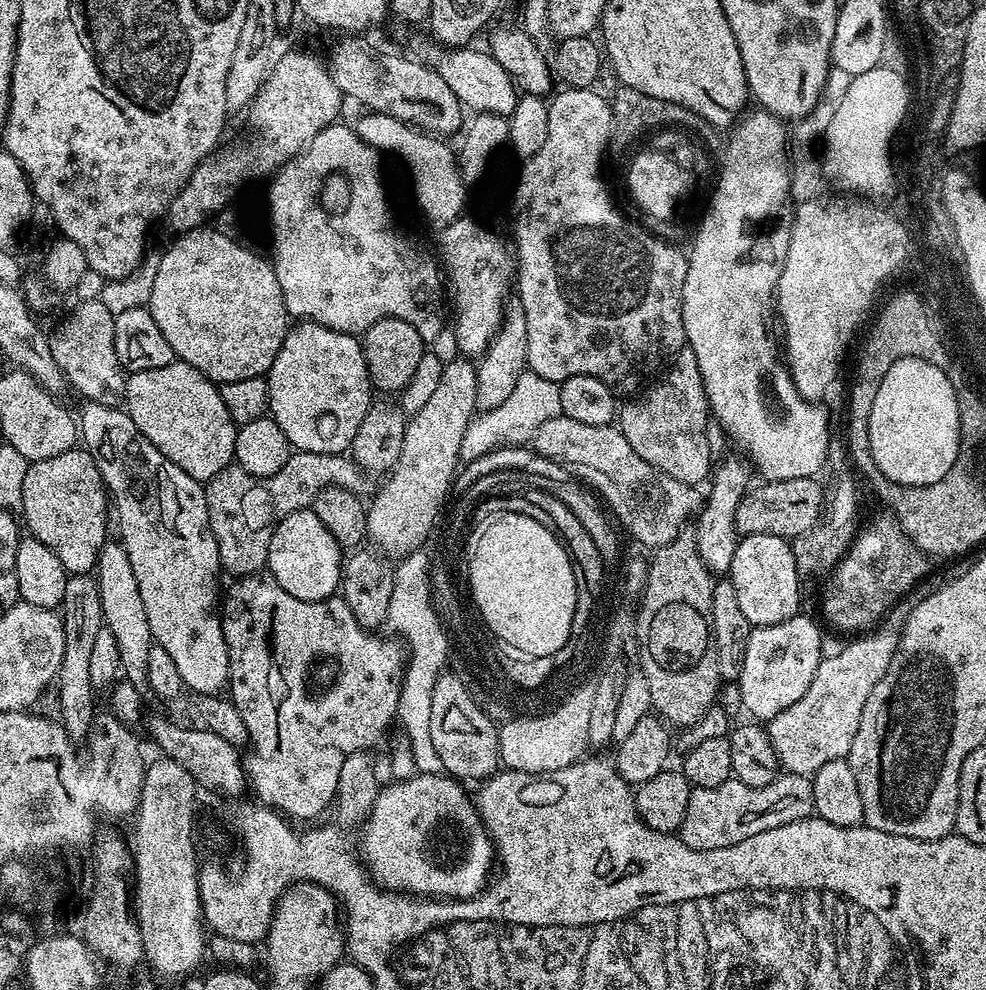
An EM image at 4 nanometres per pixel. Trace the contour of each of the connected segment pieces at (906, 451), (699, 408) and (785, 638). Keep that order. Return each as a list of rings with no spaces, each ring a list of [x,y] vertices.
[[[917,356],[898,358],[878,386],[869,422],[870,450],[881,476],[910,486],[926,486],[944,477],[960,449],[960,415],[950,378]]]
[[[686,346],[671,361],[670,367],[663,375],[653,379],[643,391],[625,399],[619,405],[618,427],[620,433],[626,438],[626,442],[634,446],[634,454],[638,454],[642,462],[650,462],[650,466],[654,466],[662,474],[670,474],[670,478],[689,482],[707,481],[713,471],[712,444],[708,441],[710,409],[704,385],[702,374],[698,370],[698,358],[694,358],[694,350]]]
[[[798,614],[774,626],[753,628],[750,642],[746,642],[746,662],[742,662],[738,687],[745,710],[752,715],[749,717],[757,721],[770,721],[782,714],[786,706],[794,706],[794,702],[798,702],[798,698],[810,690],[810,682],[814,682],[814,674],[822,659],[822,629],[804,615]]]

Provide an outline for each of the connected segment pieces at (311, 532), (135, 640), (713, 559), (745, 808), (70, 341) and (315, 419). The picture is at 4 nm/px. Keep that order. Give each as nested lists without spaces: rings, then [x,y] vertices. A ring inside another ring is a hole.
[[[306,507],[294,514],[286,514],[286,518],[276,524],[268,547],[266,572],[276,579],[278,586],[282,586],[286,594],[294,594],[294,598],[302,598],[302,602],[328,600],[337,595],[342,584],[342,549],[338,542],[334,542],[326,526],[322,526],[318,514],[314,514],[311,507]]]
[[[105,542],[100,551],[94,575],[100,582],[104,626],[107,635],[112,635],[112,640],[116,643],[120,664],[124,667],[123,675],[139,692],[147,693],[149,686],[146,657],[154,641],[150,622],[146,622],[146,606],[142,602],[142,594],[138,591],[138,578],[134,578],[134,569],[130,566],[130,558],[126,558],[123,544]]]
[[[743,459],[740,460],[724,460],[721,464],[719,461],[715,465],[710,476],[712,489],[706,492],[706,499],[694,520],[694,525],[696,524],[694,535],[698,546],[698,554],[702,558],[702,562],[708,567],[708,571],[713,574],[727,573],[732,567],[732,559],[734,558],[734,550],[738,539],[736,531],[738,502],[750,487],[748,479],[754,476],[753,469]]]
[[[789,772],[770,782],[770,786],[757,788],[733,778],[722,782],[722,786],[692,789],[678,835],[686,846],[690,846],[690,850],[722,850],[722,846],[734,846],[738,842],[746,842],[746,838],[754,838],[754,834],[786,826],[786,822],[804,820],[813,815],[813,802],[810,776]]]
[[[103,299],[78,302],[75,309],[59,322],[58,326],[49,333],[50,352],[54,360],[63,370],[65,381],[81,395],[84,400],[97,402],[98,405],[119,407],[123,403],[126,374],[118,362],[114,351],[114,320],[115,313],[103,302]]]
[[[300,322],[289,327],[282,350],[278,350],[278,358],[274,358],[274,366],[267,372],[266,379],[268,410],[272,420],[278,422],[293,449],[301,452],[343,453],[351,445],[354,434],[358,434],[358,425],[374,399],[372,379],[366,370],[361,341],[353,333],[330,330],[311,322]]]

